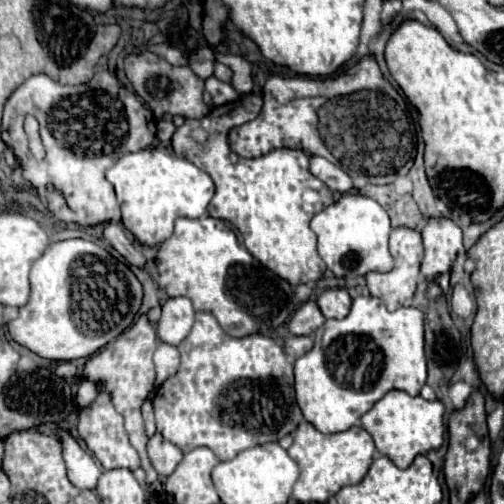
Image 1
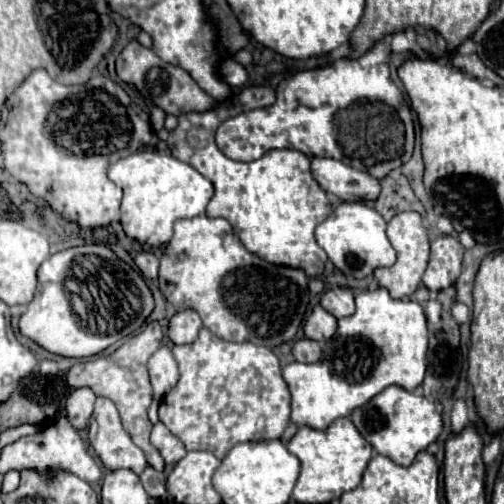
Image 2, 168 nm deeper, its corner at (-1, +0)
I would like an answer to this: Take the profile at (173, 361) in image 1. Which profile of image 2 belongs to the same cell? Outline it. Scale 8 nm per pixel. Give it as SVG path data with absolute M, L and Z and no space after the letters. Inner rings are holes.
M159 347L155 355L149 359L149 377L151 377L151 387L153 387L153 397L159 401L167 391L175 387L179 381L179 371L177 371L177 361L171 353L169 347Z

